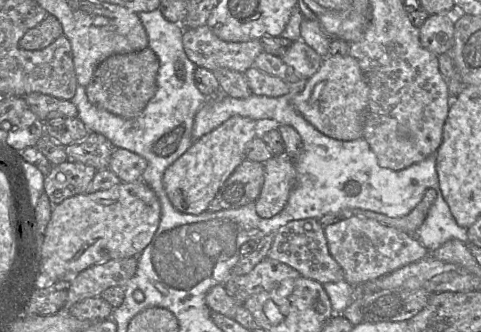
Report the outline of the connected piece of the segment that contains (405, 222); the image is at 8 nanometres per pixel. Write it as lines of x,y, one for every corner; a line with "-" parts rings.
427,189
421,202
410,212
410,214
400,218
391,218
380,213
362,209
354,209
350,211
349,214
373,219
383,225
396,228
410,235
415,235
423,224
435,199
436,191
434,189

